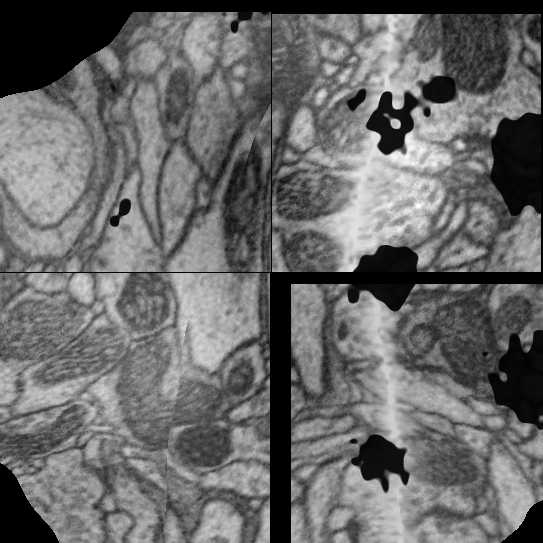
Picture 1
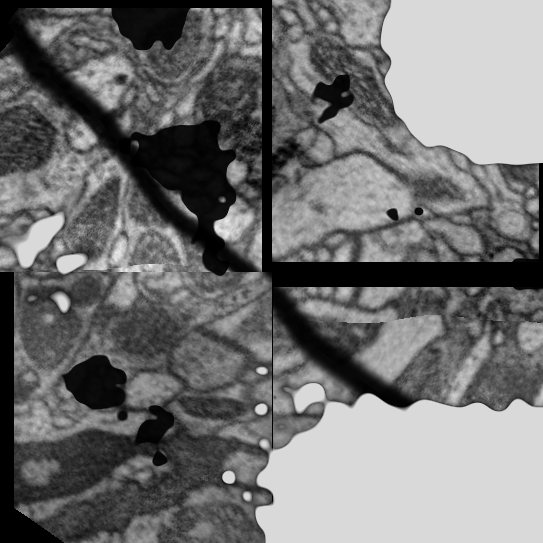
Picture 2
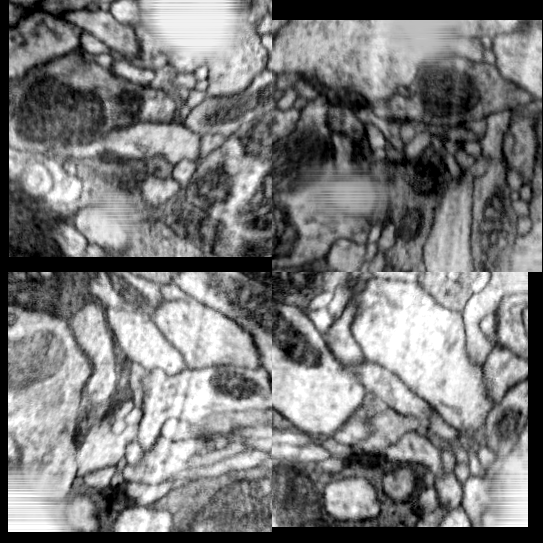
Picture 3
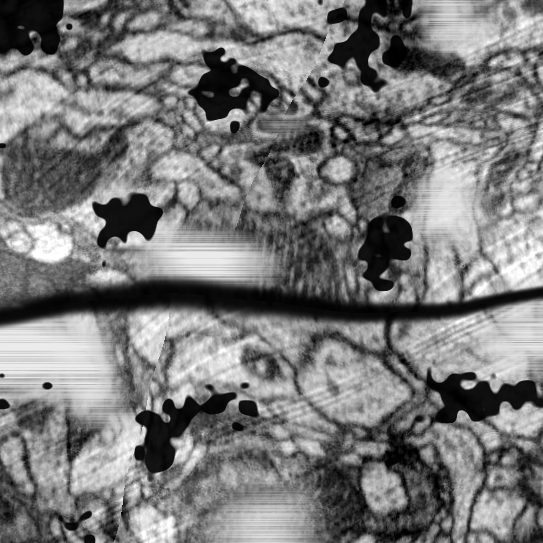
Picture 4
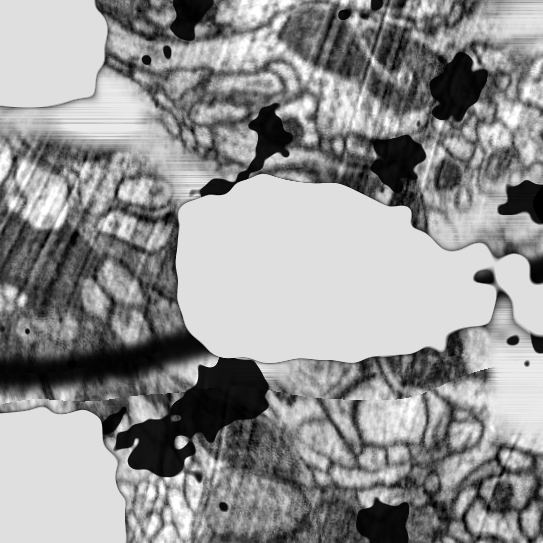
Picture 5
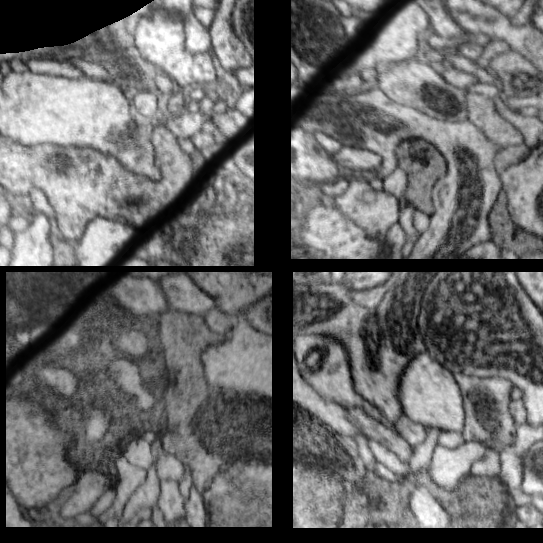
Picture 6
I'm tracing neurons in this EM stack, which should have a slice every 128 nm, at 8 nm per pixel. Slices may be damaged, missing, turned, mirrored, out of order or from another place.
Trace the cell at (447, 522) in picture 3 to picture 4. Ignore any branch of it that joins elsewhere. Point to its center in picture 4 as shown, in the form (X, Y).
(497, 513)

